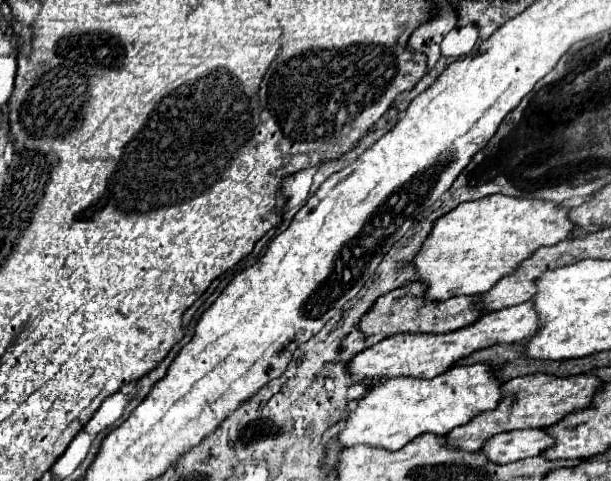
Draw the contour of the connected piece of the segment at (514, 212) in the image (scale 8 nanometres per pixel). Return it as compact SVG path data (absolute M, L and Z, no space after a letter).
M494 194L482 200L466 202L456 206L452 212L440 216L428 238L422 242L420 252L414 256L414 268L418 280L426 286L426 300L446 300L458 294L484 294L502 276L510 274L526 256L530 256L540 246L552 246L566 238L572 238L572 222L568 220L568 210L554 202L542 202L531 197L504 196Z

